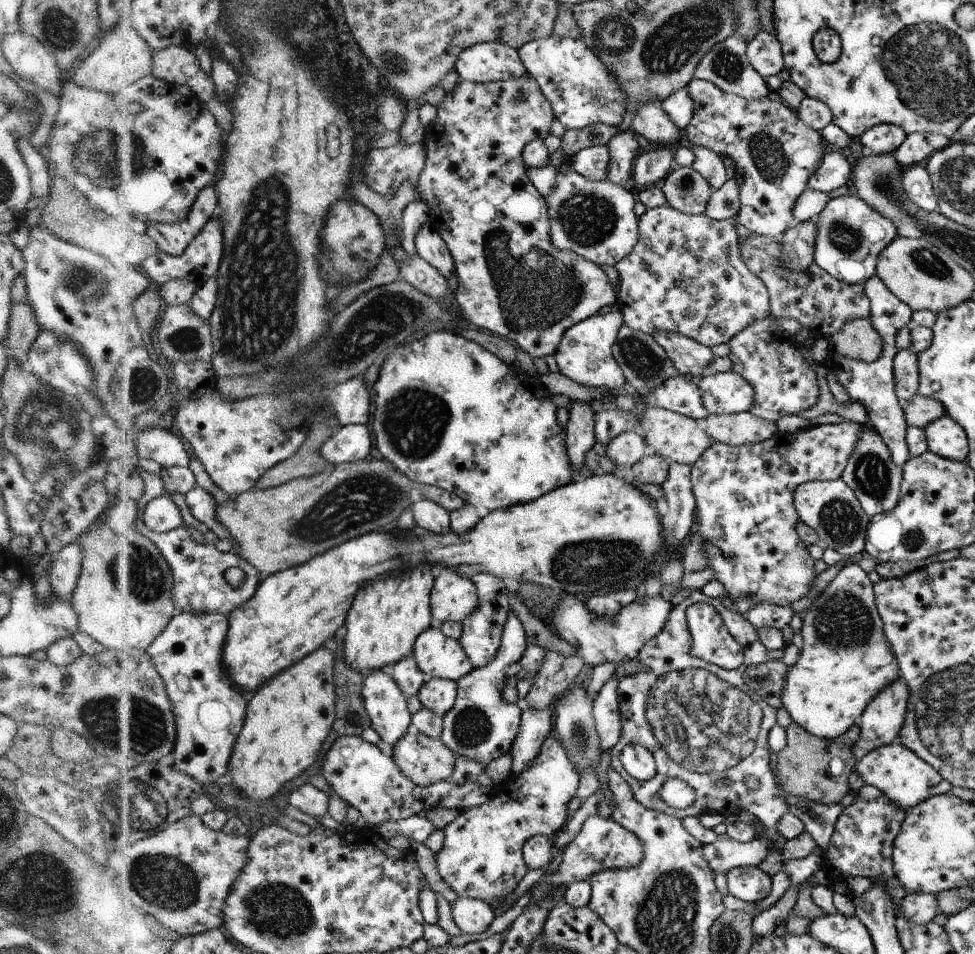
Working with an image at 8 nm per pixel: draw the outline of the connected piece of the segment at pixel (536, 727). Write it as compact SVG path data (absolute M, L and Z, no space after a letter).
M522 706L522 727L509 752L512 757L512 773L519 775L535 761L543 742L550 735L550 730L552 730L552 718L548 714L548 709L539 711Z

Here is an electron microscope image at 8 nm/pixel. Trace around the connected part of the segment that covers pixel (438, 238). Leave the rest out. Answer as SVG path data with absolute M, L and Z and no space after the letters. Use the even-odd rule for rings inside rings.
M427 222L420 226L414 240L418 256L437 268L439 273L448 280L455 272L455 261L442 235L434 231Z

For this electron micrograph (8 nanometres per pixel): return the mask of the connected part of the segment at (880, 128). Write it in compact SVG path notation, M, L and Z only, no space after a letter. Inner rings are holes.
M878 125L858 139L857 147L872 155L893 154L906 137L904 130L896 125Z

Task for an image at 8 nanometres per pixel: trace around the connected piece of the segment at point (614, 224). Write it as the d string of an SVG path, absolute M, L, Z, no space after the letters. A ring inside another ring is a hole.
M570 166L555 176L555 185L545 196L551 223L551 241L598 266L616 266L639 242L639 220L634 214L634 196L622 185L592 181L574 172Z

